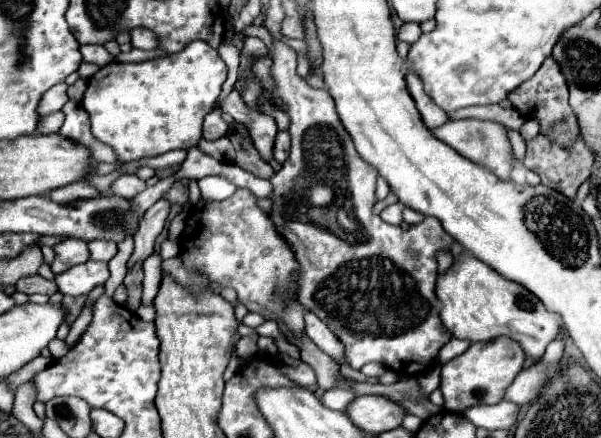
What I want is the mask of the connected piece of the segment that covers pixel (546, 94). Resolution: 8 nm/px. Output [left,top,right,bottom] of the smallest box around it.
[508,56,578,146]

